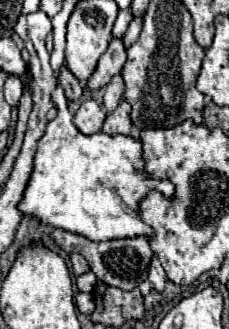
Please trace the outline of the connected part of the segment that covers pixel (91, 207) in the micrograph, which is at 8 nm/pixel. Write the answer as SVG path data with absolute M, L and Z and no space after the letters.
M57 85L53 93L55 105L59 109L59 115L47 123L45 135L37 143L37 153L33 159L33 173L31 179L23 191L23 199L19 201L17 209L25 217L33 217L41 221L43 225L51 225L63 231L71 231L77 235L83 235L93 241L109 241L109 239L125 239L125 237L151 237L153 229L145 225L139 217L137 205L139 201L151 191L157 189L165 197L173 197L175 185L171 181L157 181L151 179L143 167L143 157L141 157L141 143L129 135L105 135L105 133L95 133L95 135L83 135L71 119L71 113L67 109L67 97Z

